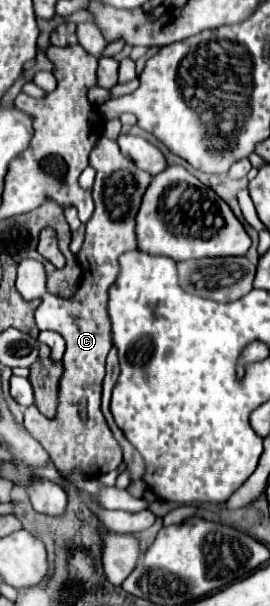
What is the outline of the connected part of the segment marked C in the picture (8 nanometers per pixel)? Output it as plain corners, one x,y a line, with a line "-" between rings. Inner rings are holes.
100,138
98,144
94,146
94,150
90,152
90,166
96,170
96,180
94,180
94,216
90,218
90,222
86,224
86,238
82,244
82,250
76,254
78,264
82,268
82,280
78,286
78,292
72,296
72,300
64,300
64,298
56,298
52,294
46,294
46,272
42,262
38,260
22,260
18,264
18,280
16,280
16,288
22,294
22,298
26,300
34,300
42,296
42,304
36,308
36,326
40,330
54,330
58,334
64,336
66,340
66,352
62,358
64,364
64,376
60,380
60,408
54,420
46,418
36,406
28,406
24,410
24,426
32,432
32,436
36,436
42,446
50,452
52,464
66,476
72,470
82,470
86,476
98,478
110,470
116,470
122,464
122,450
118,446
118,442
114,440
104,414
100,410
100,392
102,392
102,380
104,380
104,364
106,364
106,356
112,348
112,324
110,324
110,316
108,316
108,290
110,286
116,282
118,278
118,258
124,252
136,250
138,242
136,242
136,212
140,208
140,200
148,188
148,184
152,182
152,176
140,168
136,168
136,164
132,164
132,160
128,160
116,140
108,140
108,138

